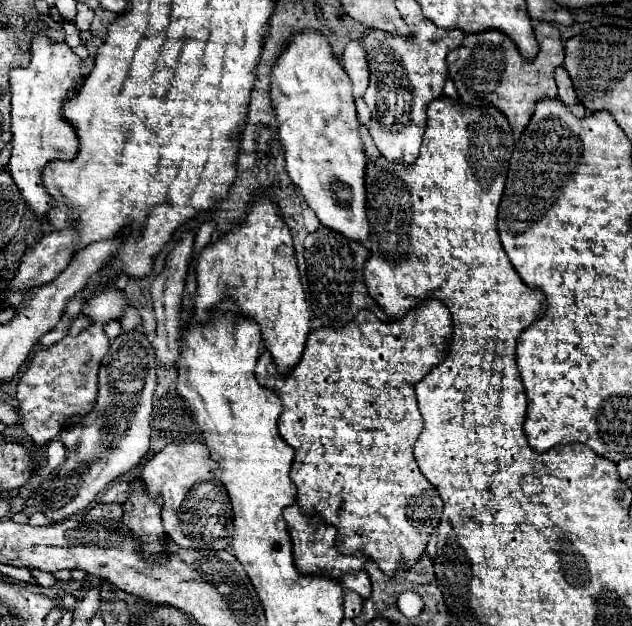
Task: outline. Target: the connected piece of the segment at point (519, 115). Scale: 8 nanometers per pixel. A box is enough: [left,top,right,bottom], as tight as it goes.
[448,22,564,142]

